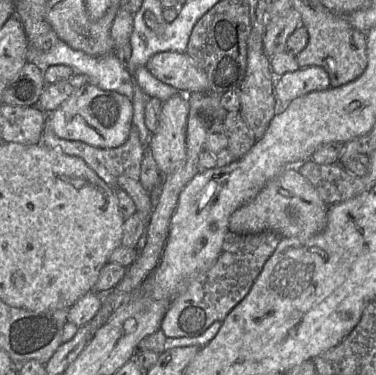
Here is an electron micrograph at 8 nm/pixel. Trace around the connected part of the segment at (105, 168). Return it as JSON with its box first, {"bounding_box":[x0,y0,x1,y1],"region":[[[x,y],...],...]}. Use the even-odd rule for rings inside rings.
{"bounding_box":[41,121,149,188],"region":[[[46,121],[41,143],[49,148],[59,150],[64,154],[81,158],[105,183],[112,188],[117,188],[116,185],[120,177],[139,180],[141,163],[148,140],[149,138],[147,141],[142,140],[137,127],[132,124],[129,137],[124,144],[110,149],[97,148],[80,141],[58,138]]]}

